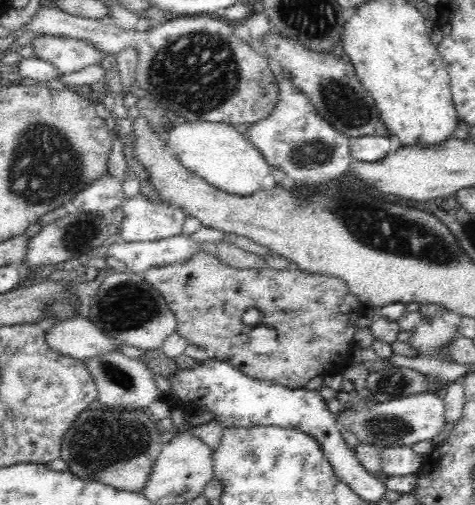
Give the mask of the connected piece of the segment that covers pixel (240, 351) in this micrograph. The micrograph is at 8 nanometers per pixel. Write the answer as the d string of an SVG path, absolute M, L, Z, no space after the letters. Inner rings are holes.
M199 250L184 263L165 264L146 269L145 281L151 284L164 297L170 310L176 315L176 332L190 345L205 348L207 356L226 361L246 376L258 380L268 380L288 389L302 388L314 376L330 376L343 372L350 362L351 349L354 347L351 331L354 322L364 309L358 297L348 291L344 280L318 273L305 274L293 266L278 270L268 266L266 269L237 269L222 263L216 254ZM248 308L258 308L262 312L260 325L276 329L278 348L272 354L254 354L248 346L248 333L255 325L242 321L242 314Z

